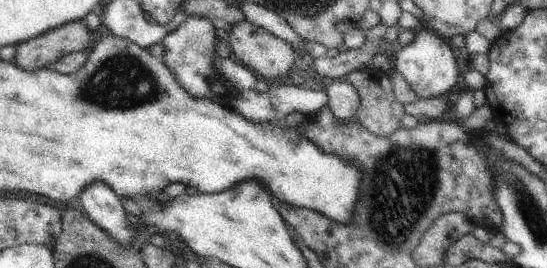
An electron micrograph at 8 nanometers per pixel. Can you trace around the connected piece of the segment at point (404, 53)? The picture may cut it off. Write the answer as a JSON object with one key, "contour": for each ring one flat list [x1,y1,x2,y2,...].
{"contour":[[421,24,412,42,392,57,393,66,404,76,410,88,421,98,446,97,448,92,458,84,461,67,457,65,452,47,448,40,435,34]]}

